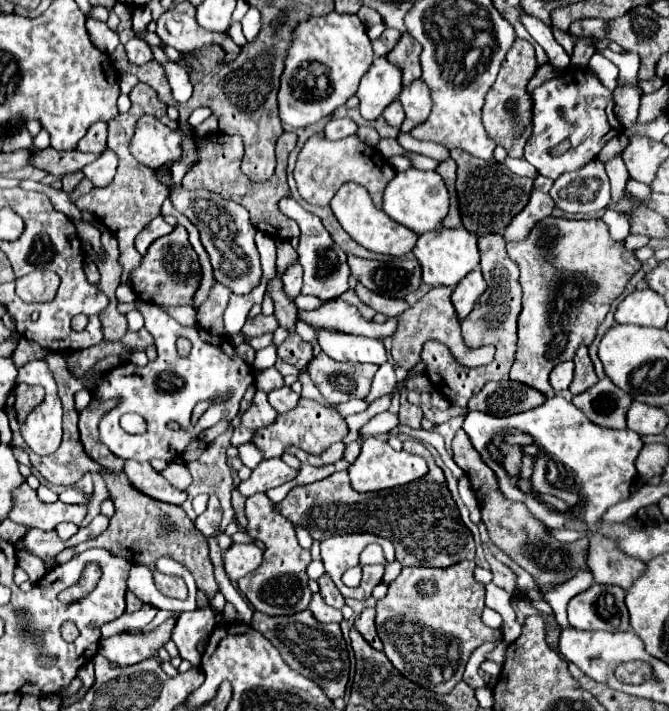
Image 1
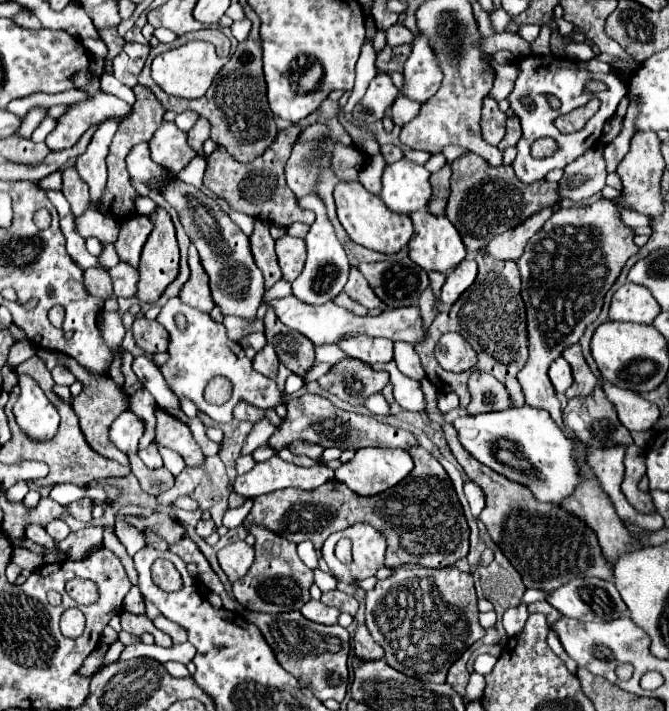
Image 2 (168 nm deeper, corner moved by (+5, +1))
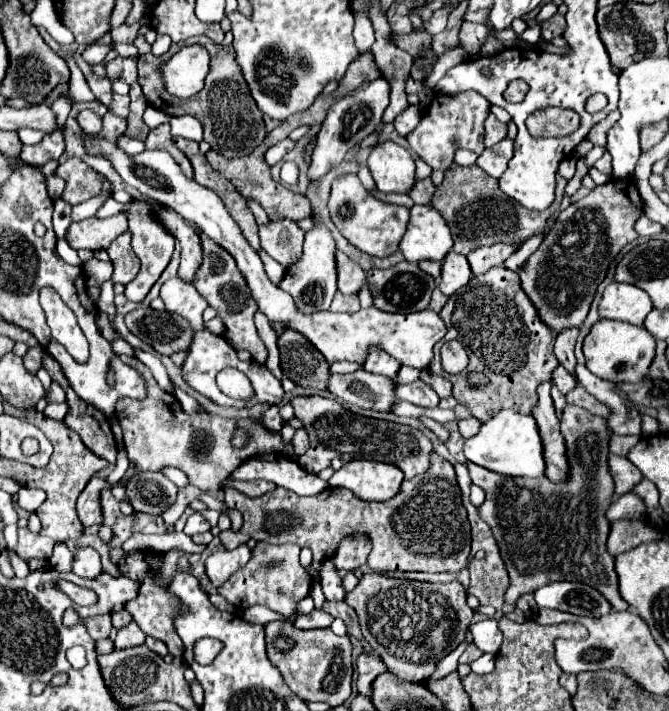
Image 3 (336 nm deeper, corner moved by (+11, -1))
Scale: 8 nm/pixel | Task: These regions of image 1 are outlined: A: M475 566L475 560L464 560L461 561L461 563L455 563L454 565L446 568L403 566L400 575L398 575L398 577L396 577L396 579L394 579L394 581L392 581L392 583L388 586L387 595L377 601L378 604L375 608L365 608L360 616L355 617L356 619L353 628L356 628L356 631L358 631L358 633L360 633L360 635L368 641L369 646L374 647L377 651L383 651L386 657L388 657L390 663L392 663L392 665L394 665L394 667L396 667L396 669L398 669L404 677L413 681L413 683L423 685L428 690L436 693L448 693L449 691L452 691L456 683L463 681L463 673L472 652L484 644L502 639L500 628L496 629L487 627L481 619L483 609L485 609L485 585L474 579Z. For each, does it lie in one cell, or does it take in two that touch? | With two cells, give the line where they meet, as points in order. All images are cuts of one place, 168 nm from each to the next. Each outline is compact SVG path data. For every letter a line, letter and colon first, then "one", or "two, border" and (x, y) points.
A: two, border (375, 608), (374, 626), (383, 650)

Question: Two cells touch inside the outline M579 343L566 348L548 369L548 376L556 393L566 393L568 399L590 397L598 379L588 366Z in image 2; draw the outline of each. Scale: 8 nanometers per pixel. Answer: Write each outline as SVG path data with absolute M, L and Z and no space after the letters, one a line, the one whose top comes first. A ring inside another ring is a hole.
M577 343L562 352L563 358L569 363L573 376L573 383L566 390L568 399L582 396L590 397L591 392L598 384L598 379L583 358L581 350L580 344Z
M563 355L555 359L548 369L548 376L551 379L552 386L556 393L566 393L566 390L573 383L573 376L569 363Z

